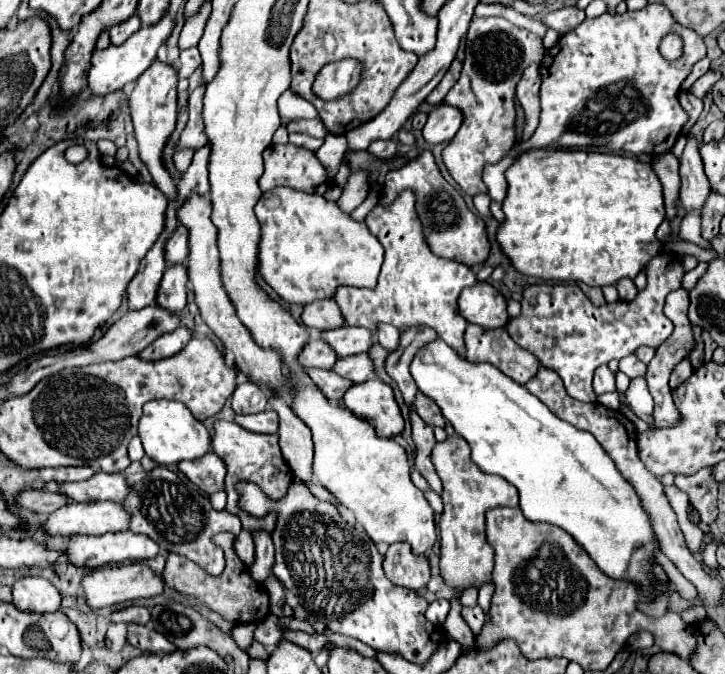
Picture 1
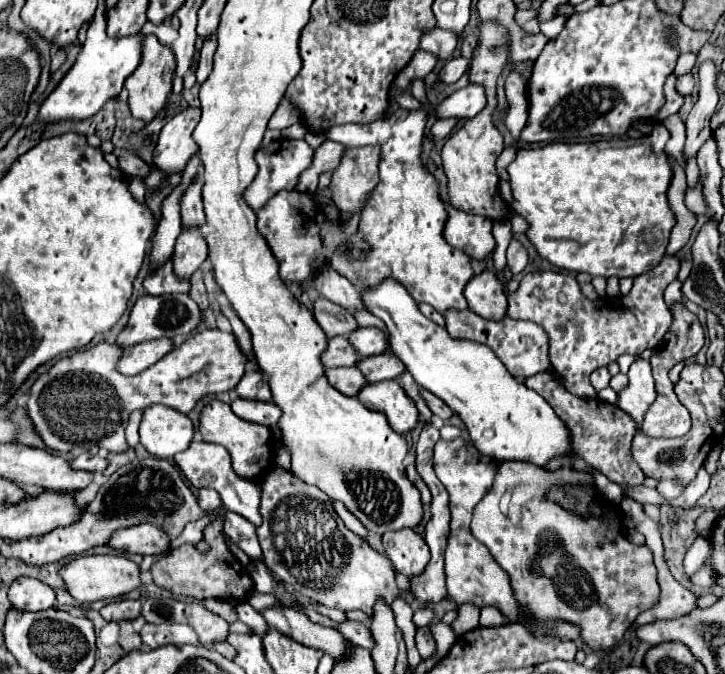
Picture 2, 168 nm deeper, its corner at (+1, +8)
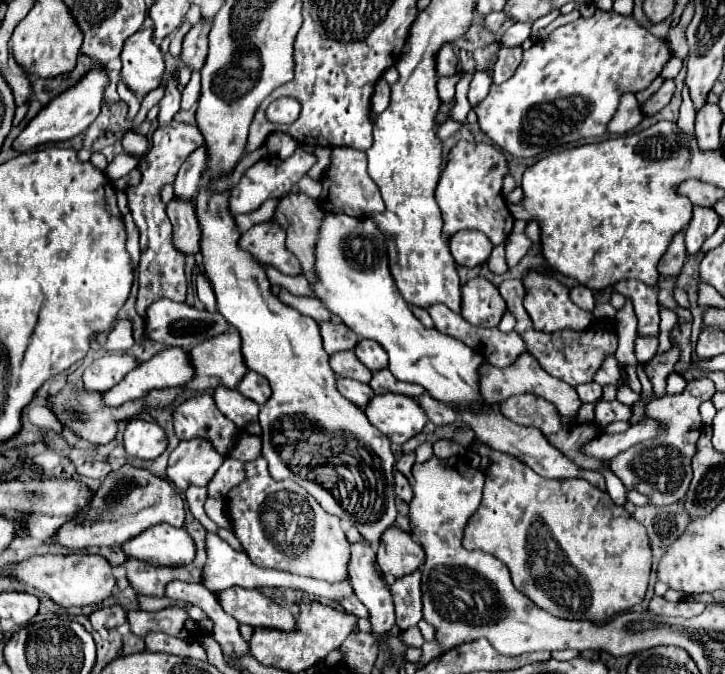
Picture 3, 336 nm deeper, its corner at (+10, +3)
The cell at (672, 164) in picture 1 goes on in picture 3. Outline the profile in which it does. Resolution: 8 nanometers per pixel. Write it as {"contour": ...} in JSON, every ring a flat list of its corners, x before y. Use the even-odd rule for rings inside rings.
{"contour":[[682,230,672,238,666,254,660,258,658,272,666,276,678,276,684,260,686,260,686,248,684,248,684,230]]}

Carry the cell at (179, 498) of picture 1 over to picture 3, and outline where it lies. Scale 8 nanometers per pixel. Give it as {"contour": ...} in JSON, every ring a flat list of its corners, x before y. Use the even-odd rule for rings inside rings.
{"contour":[[124,464,118,472,110,472,108,478,102,480,100,488,94,492,94,498,90,500,90,506,86,506,86,510,82,512,82,518,78,518,78,522,70,522,70,526,62,526,62,530,58,530,50,544,64,546,68,550,84,550,90,546,114,546,162,522,174,528,184,526,182,496,168,480,158,478,150,470]]}

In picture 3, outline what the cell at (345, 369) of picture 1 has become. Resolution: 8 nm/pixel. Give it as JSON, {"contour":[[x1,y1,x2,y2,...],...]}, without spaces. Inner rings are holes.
{"contour":[[378,370,372,374,372,380,368,386,374,390,374,394,384,394,384,392,396,392,396,394,406,394,406,396,420,396,424,390,418,384,408,384,400,382,390,374,390,370]]}

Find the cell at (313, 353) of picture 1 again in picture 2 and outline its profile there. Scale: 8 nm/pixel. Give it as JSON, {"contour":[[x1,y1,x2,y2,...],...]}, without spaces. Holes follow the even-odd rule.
{"contour":[[333,337,329,339,327,353,323,353,323,365,331,367,355,367,361,361,359,353,353,349,347,337]]}

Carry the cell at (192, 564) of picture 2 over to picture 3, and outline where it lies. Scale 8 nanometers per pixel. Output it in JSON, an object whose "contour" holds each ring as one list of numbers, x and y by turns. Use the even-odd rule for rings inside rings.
{"contour":[[200,522,186,524,188,534,192,536,196,544,196,558,190,564,182,566,152,566,136,558,128,558,124,562,124,568,128,568,128,580,130,584,146,596,158,596,162,598,166,592,166,584,172,580,184,580,184,582,202,582,202,570,204,570,204,540,206,530]]}

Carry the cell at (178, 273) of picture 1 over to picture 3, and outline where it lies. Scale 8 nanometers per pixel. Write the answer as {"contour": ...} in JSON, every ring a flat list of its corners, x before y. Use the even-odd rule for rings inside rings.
{"contour":[[172,200,168,202,168,218,172,222,174,228,174,246,178,246,178,250,182,250,182,254,190,256,190,254,198,254,200,246,198,246,198,238,200,238,200,230,198,230,198,222,194,216,194,202,178,202]]}

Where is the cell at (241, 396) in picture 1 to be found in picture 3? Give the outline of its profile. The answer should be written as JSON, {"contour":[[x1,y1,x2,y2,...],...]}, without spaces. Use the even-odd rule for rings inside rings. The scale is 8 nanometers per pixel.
{"contour":[[248,372,248,374,242,378,242,382,238,384,236,390,238,390,242,396,254,400,254,402,260,404,260,406,262,406,262,404,270,398,270,394,272,394,266,378,262,378,262,376,256,374,256,372]]}

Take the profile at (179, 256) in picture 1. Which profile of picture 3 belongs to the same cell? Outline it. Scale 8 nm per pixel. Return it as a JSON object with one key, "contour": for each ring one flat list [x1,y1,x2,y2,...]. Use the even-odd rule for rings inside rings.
{"contour":[[202,146,202,148,194,150,190,154,190,158,180,166,176,182,174,182,174,198,182,198,188,202,196,196,204,166,206,166,206,150]]}

